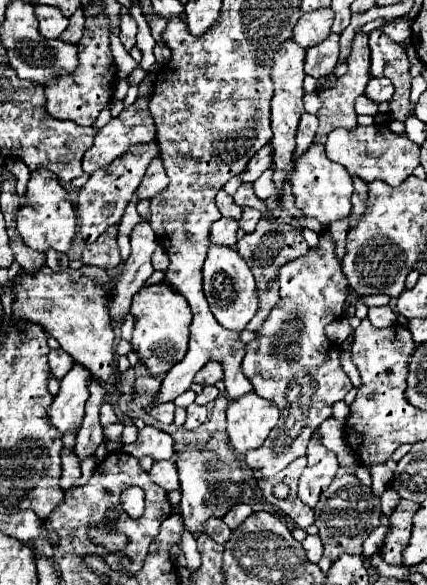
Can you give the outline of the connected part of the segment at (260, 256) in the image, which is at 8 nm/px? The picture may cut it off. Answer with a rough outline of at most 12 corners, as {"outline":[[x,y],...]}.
{"outline":[[262,217],[236,251],[256,277],[258,331],[278,301],[278,267],[304,255],[300,229]]}

